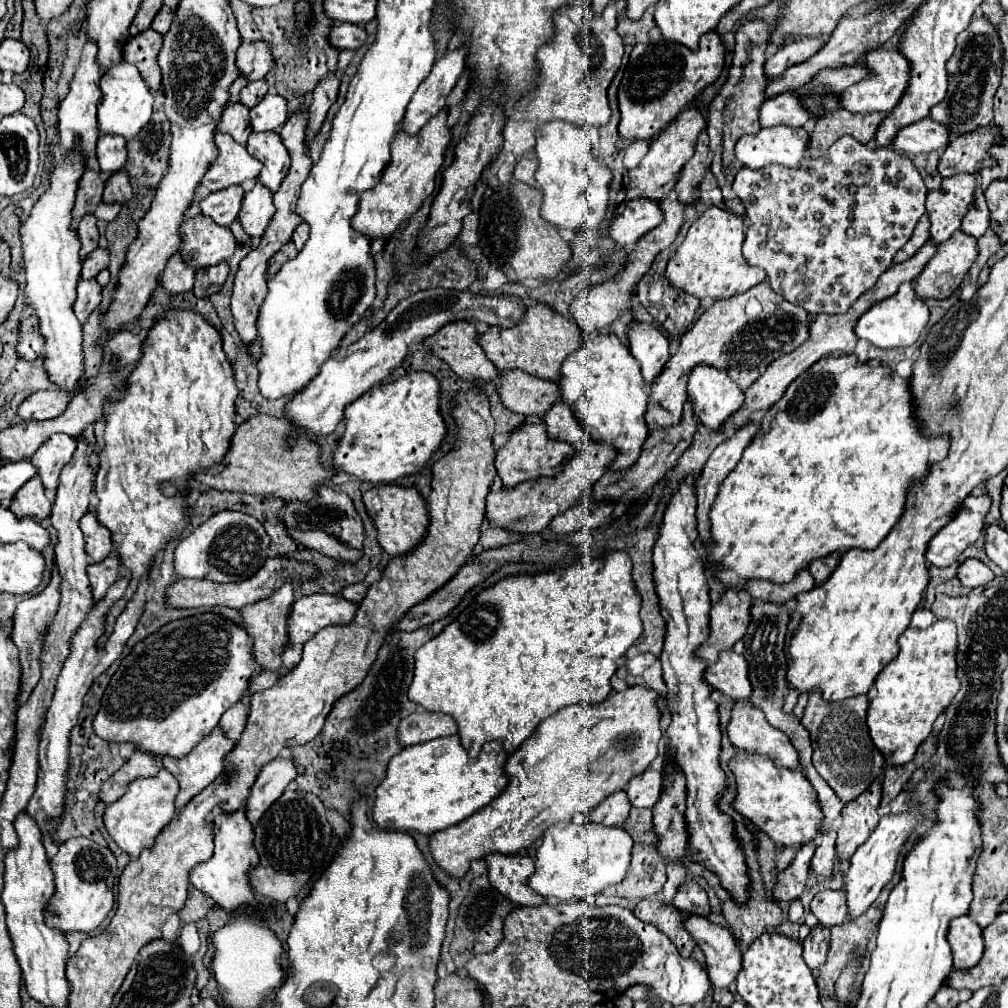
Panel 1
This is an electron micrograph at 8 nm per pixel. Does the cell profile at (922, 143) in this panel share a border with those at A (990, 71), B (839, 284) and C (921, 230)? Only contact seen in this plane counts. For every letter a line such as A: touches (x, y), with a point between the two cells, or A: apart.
A: touches (942, 124)
B: touches (898, 151)
C: apart

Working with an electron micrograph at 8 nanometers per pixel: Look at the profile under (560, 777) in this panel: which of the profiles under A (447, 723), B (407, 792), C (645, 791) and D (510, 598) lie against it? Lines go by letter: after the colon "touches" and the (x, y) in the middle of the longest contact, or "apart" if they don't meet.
A: apart
B: touches (482, 807)
C: touches (634, 777)
D: touches (557, 712)

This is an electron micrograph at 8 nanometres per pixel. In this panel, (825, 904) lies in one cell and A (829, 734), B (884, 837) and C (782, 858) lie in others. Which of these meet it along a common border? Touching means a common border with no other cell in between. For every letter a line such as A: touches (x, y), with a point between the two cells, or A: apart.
A: apart
B: touches (845, 903)
C: apart

